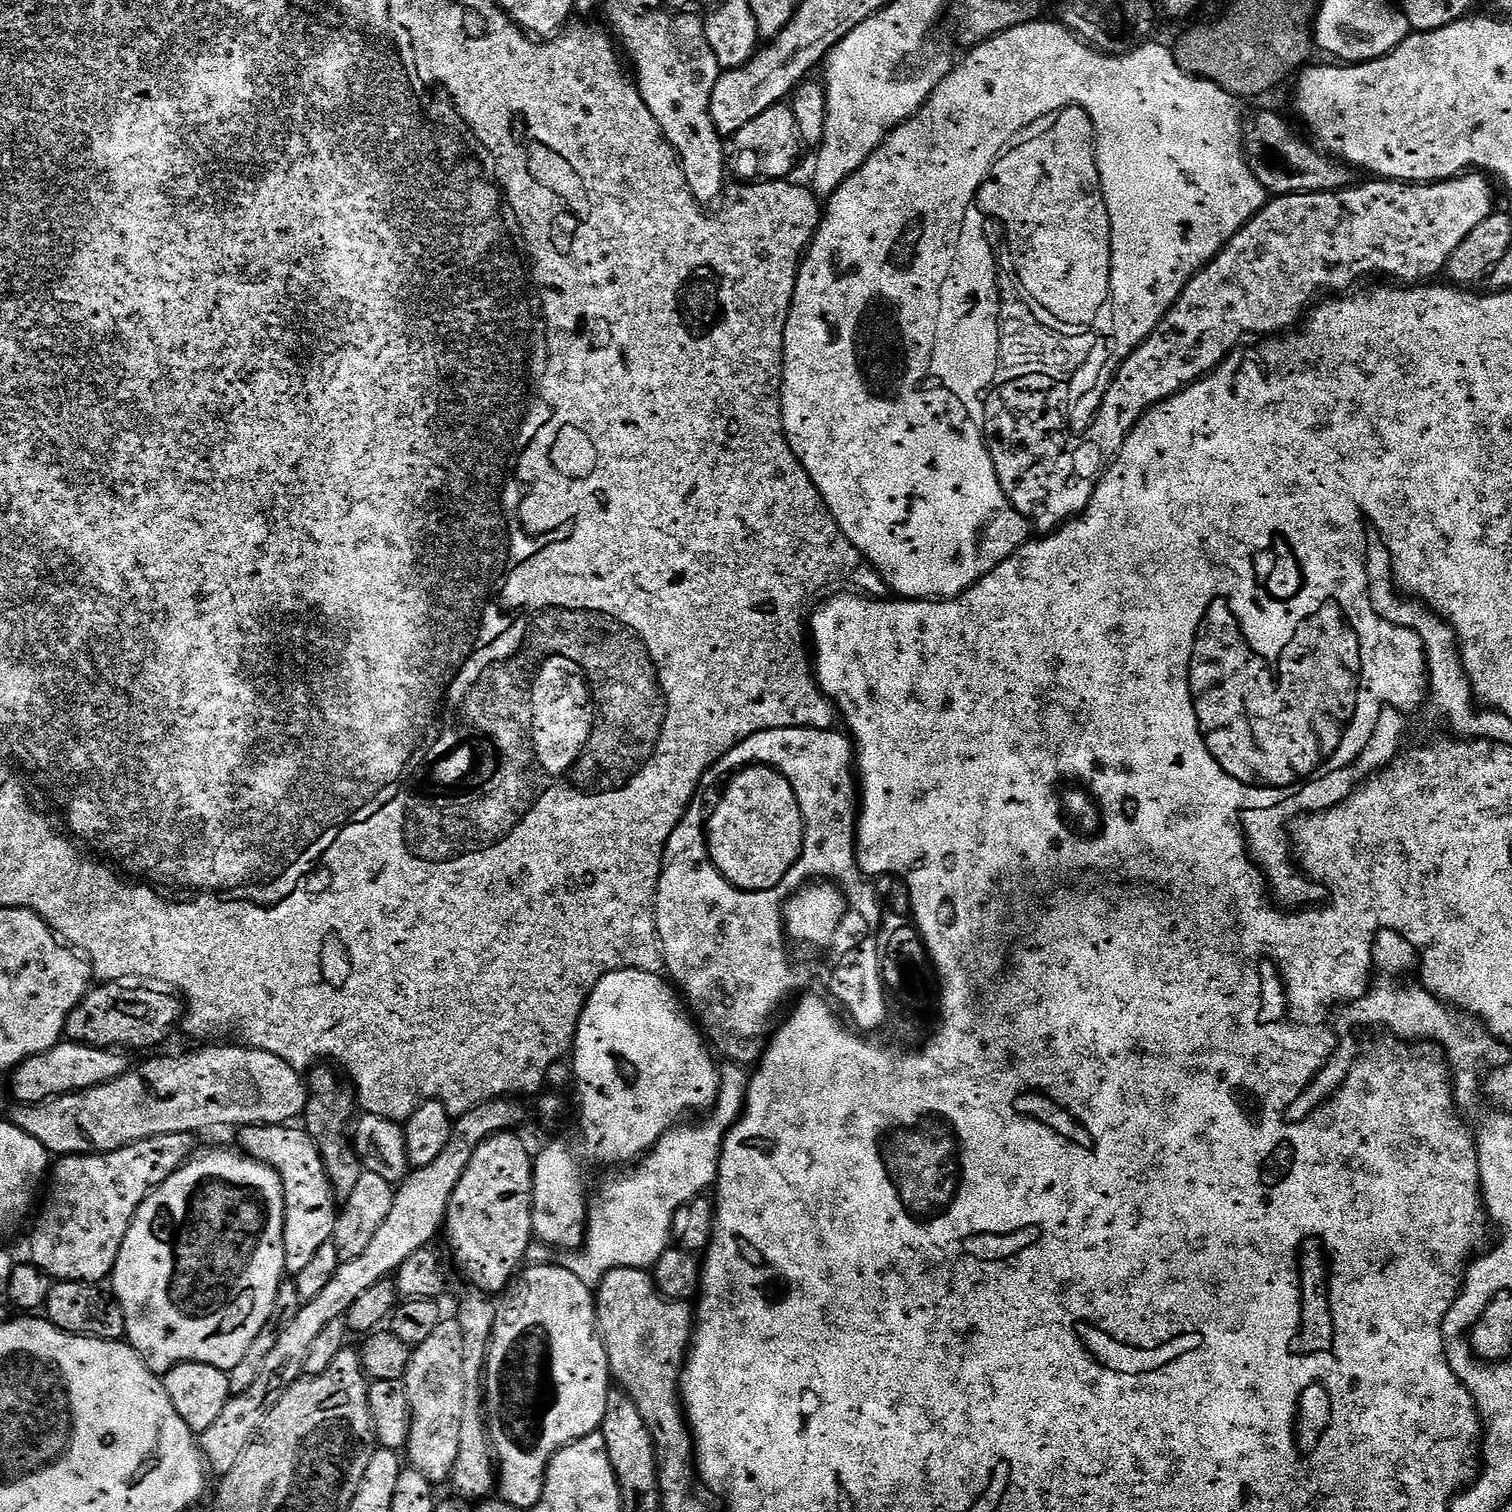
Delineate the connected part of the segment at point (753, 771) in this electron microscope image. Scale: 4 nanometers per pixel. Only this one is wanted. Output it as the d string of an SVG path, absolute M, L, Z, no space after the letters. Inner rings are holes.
M751 765L735 773L704 828L708 856L728 882L746 894L762 894L784 880L801 856L804 845L804 819L797 795L784 775L774 768Z

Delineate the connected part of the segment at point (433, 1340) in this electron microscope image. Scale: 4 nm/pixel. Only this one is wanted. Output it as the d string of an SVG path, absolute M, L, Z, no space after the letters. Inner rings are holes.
M455 1318L441 1319L426 1342L411 1349L412 1357L404 1371L404 1389L410 1402L412 1421L406 1445L406 1460L434 1486L449 1479L458 1450L458 1430L462 1430L462 1330Z

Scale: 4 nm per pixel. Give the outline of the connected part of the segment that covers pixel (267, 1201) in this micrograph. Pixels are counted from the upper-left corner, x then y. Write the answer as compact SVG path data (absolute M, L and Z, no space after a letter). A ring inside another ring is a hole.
M231 1150L232 1152L212 1152L209 1156L203 1154L197 1155L195 1158L182 1165L174 1175L166 1178L166 1182L162 1182L162 1186L156 1191L151 1192L149 1196L142 1202L142 1206L137 1210L136 1216L132 1219L130 1230L126 1234L126 1238L122 1242L122 1250L118 1250L118 1258L116 1265L110 1277L111 1295L120 1304L120 1309L124 1315L124 1334L127 1343L131 1344L137 1352L144 1358L145 1364L157 1374L169 1372L175 1364L205 1364L206 1366L214 1366L215 1368L230 1369L238 1366L238 1362L242 1362L242 1357L246 1355L246 1350L250 1350L250 1342L254 1342L254 1338L258 1338L258 1330L262 1330L262 1326L266 1326L266 1322L270 1319L270 1310L274 1310L276 1299L280 1296L280 1289L282 1281L285 1279L286 1273L284 1271L284 1191L282 1190L282 1182L278 1178L276 1171L270 1166L259 1164L257 1160L245 1158L239 1151Z

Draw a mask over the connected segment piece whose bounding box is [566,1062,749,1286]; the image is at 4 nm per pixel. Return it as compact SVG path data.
M731 1062L725 1063L720 1077L720 1093L714 1105L716 1117L708 1120L704 1128L684 1128L677 1126L670 1129L663 1138L658 1141L647 1156L643 1157L625 1176L616 1176L608 1180L600 1188L600 1193L593 1195L588 1202L588 1222L584 1233L582 1247L569 1260L566 1266L582 1282L589 1286L599 1285L610 1270L619 1268L651 1269L662 1258L662 1254L668 1251L672 1244L672 1223L674 1214L684 1204L691 1200L703 1197L704 1192L716 1183L716 1175L720 1169L720 1151L724 1145L724 1137L728 1135L728 1129L736 1125L740 1119L740 1113L744 1110L744 1095L748 1092L749 1077L744 1076L745 1069L741 1065Z

